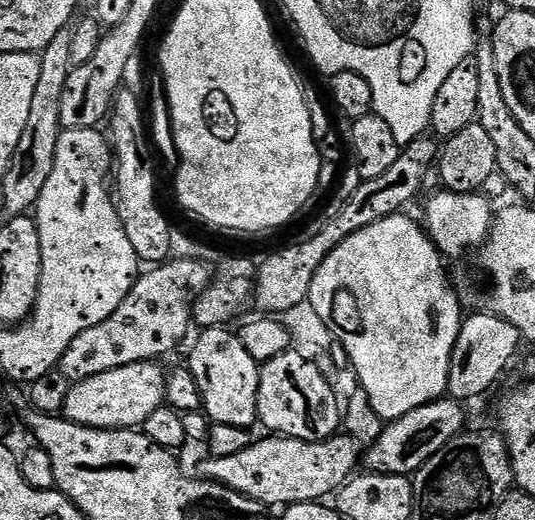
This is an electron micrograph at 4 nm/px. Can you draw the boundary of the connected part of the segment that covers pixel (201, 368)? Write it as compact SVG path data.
M218 327L198 332L187 368L201 393L203 413L210 422L249 429L257 421L257 387L261 382L259 363L247 355L240 336L229 331Z

